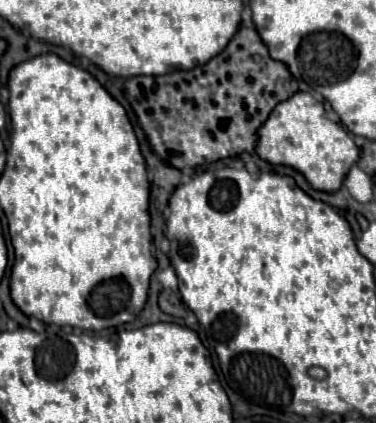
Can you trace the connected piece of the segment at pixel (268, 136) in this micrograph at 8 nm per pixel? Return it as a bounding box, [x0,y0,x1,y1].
[254,93,360,191]

